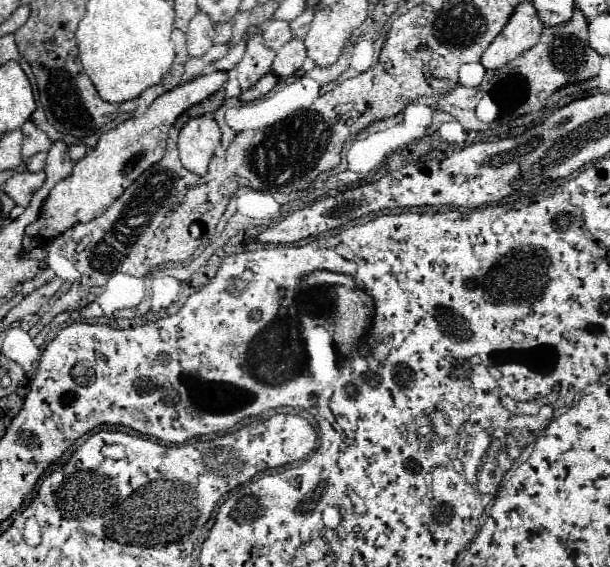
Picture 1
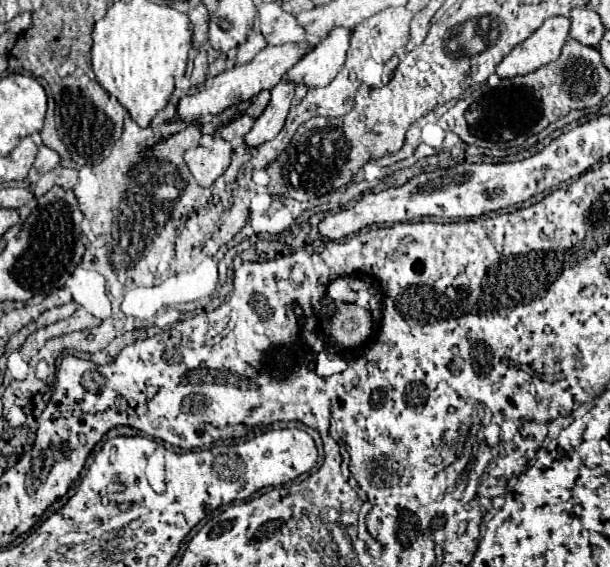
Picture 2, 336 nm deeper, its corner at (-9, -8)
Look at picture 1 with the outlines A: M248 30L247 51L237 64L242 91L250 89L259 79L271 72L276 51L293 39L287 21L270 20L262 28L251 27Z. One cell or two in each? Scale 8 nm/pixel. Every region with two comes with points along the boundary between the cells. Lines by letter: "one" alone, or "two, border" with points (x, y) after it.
A: two, border (262, 28), (262, 42), (275, 52)

